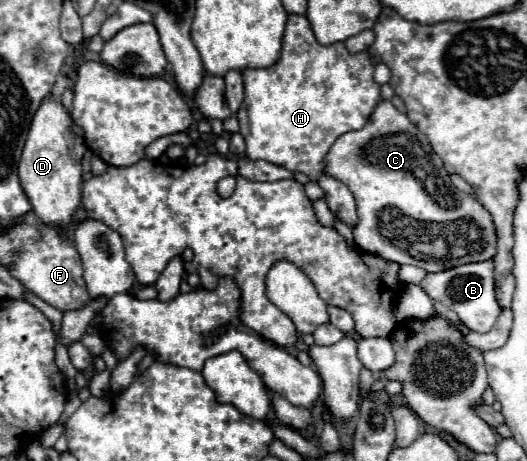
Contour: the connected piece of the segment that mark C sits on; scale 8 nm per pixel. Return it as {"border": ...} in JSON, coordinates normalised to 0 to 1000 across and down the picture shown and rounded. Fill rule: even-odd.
{"border":[[[732,217],[687,282],[657,286],[630,312],[611,373],[660,399],[676,425],[683,482],[672,495],[672,521],[691,547],[713,547],[751,573],[786,573],[808,590],[941,555],[941,495],[930,460],[896,421],[861,408],[812,299],[797,295],[774,252]]]}

